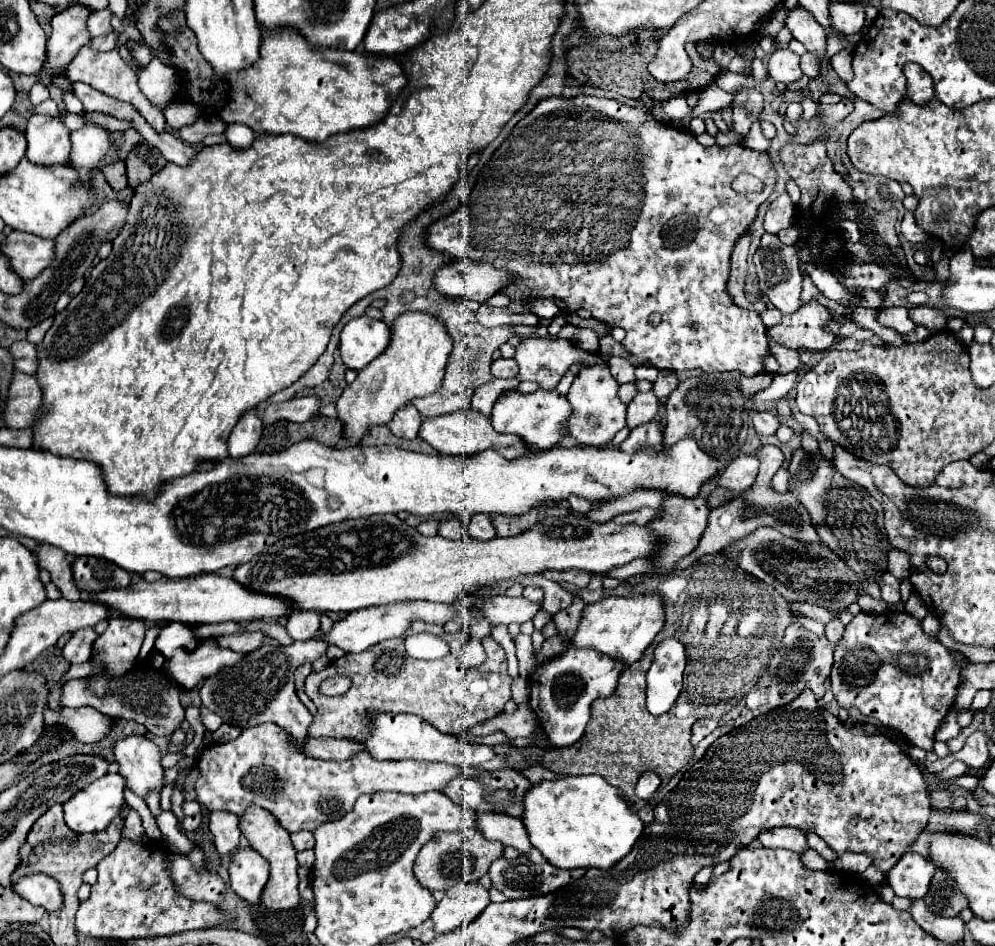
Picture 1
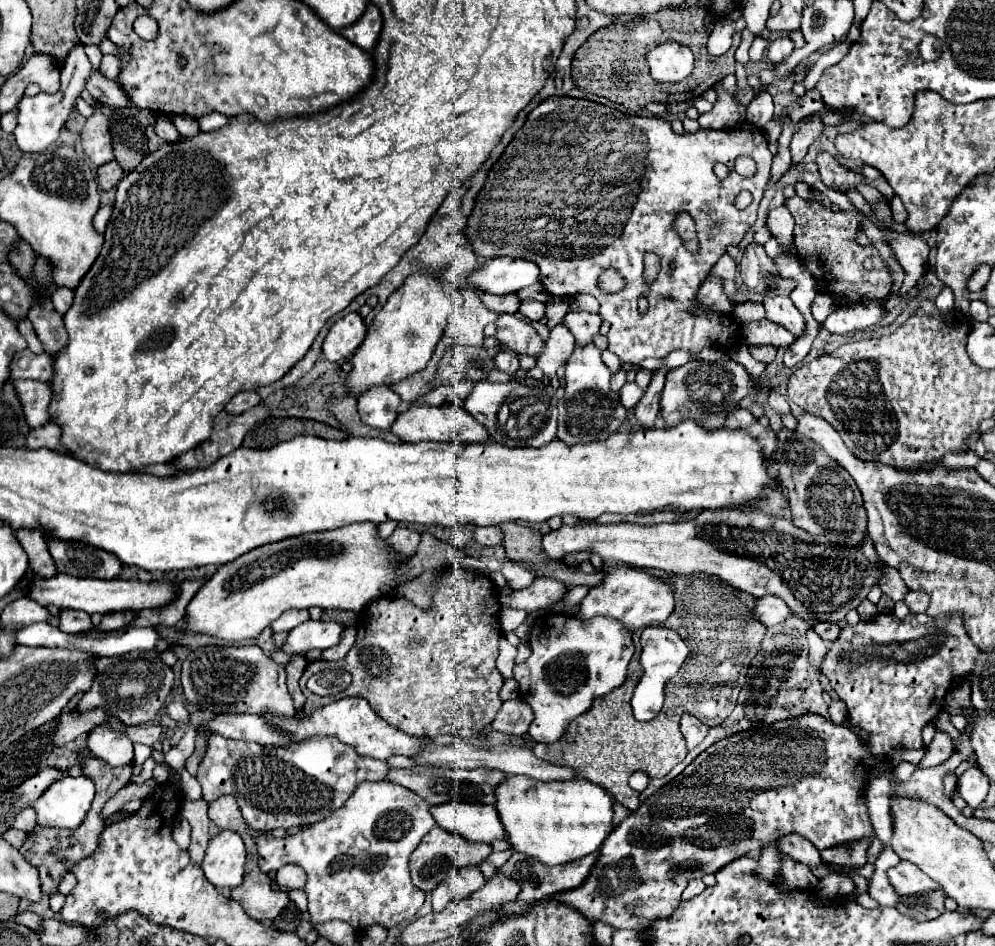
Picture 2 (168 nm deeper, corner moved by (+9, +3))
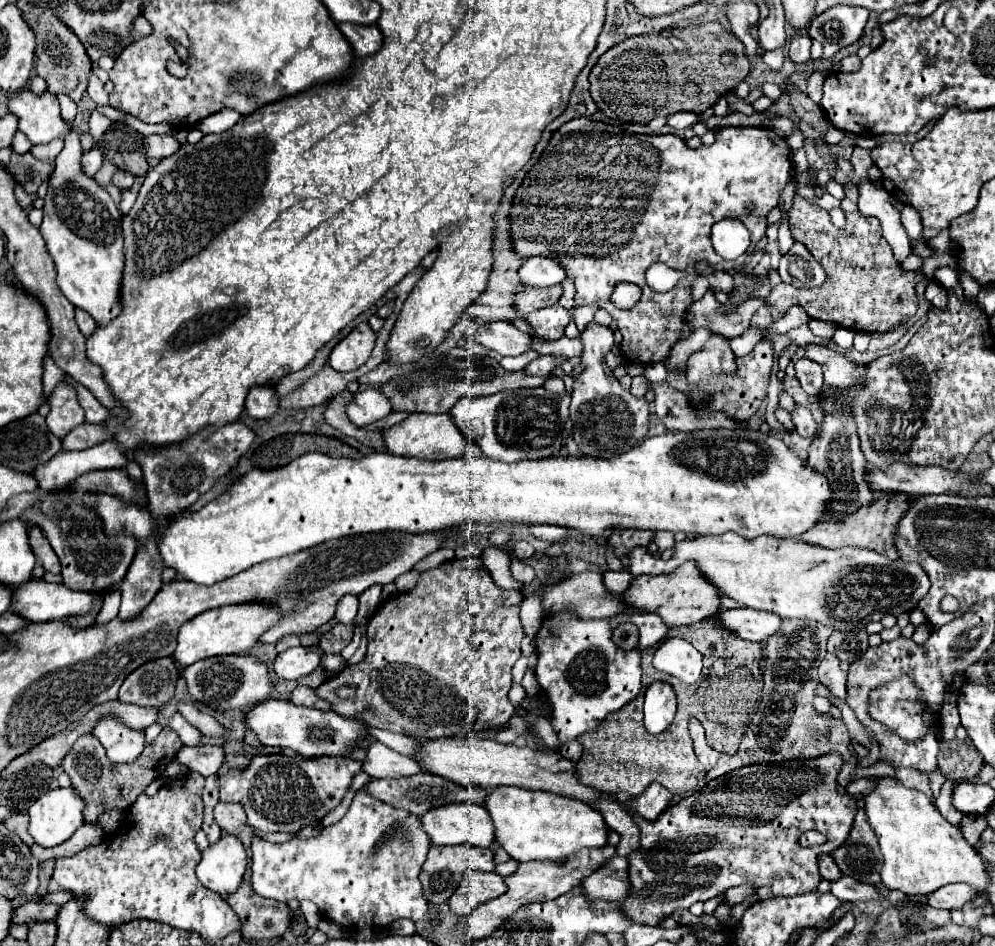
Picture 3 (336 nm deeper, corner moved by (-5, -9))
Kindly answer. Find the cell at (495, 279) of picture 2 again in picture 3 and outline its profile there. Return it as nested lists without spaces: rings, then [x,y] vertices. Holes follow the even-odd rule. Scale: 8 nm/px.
[[[528,258],[522,268],[518,270],[518,278],[522,286],[534,286],[534,288],[548,288],[556,286],[566,278],[566,272],[558,262],[552,258]]]

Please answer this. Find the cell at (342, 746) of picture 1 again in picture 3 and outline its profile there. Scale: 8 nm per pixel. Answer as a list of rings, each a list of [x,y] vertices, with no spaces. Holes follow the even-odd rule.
[[[180,702],[180,704],[178,704],[178,712],[180,712],[192,726],[196,726],[204,736],[208,736],[208,738],[222,738],[222,736],[228,732],[220,722],[216,722],[210,714],[200,712],[194,704],[184,704],[184,702]]]

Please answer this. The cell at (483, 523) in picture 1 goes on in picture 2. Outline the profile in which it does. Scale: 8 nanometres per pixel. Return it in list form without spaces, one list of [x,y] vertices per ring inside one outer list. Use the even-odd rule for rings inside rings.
[[[486,526],[486,528],[476,528],[474,530],[474,540],[482,546],[490,546],[490,548],[496,548],[496,546],[502,546],[502,530],[500,526]]]

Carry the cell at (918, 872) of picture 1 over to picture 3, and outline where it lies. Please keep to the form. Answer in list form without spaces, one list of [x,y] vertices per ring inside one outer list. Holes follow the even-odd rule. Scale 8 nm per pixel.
[[[950,884],[942,886],[942,890],[934,890],[934,894],[926,896],[926,904],[932,908],[946,908],[946,910],[960,910],[976,896],[976,890],[966,884]]]

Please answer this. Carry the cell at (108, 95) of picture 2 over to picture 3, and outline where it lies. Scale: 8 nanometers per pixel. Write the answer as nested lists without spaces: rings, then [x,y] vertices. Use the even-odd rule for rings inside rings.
[[[90,76],[90,84],[88,84],[88,94],[90,98],[98,104],[98,106],[108,106],[108,92],[104,90],[104,84],[96,78],[96,76]]]

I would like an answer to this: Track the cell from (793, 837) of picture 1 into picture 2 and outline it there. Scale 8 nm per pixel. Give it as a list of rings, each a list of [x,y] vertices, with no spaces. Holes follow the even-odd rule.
[[[788,834],[780,838],[780,850],[784,854],[788,854],[790,858],[794,858],[796,862],[802,862],[806,866],[818,866],[822,864],[820,852],[816,850],[816,846],[812,846],[812,842],[808,842],[806,838],[800,838],[796,834]]]

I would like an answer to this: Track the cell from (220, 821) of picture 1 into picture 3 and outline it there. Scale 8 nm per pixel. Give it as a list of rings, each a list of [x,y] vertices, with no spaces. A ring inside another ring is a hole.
[[[174,714],[174,716],[168,720],[168,726],[178,732],[178,736],[182,738],[184,744],[202,746],[202,732],[200,732],[198,728],[194,728],[182,714]]]

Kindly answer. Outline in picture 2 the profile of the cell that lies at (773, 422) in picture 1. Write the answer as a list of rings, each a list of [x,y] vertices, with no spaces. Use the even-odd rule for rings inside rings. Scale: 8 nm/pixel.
[[[734,408],[726,416],[726,426],[728,428],[748,428],[752,424],[756,424],[756,418],[744,408]]]

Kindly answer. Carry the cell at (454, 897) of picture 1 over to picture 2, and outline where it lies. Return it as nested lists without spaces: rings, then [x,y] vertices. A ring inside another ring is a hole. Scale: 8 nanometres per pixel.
[[[462,866],[450,872],[434,890],[432,890],[432,908],[436,912],[444,910],[450,900],[468,898],[472,892],[484,886],[484,876],[478,866]]]

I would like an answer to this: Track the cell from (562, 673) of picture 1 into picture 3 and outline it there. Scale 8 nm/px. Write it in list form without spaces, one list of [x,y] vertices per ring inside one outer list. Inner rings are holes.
[[[624,612],[606,620],[578,620],[572,618],[572,614],[552,614],[552,618],[544,618],[536,634],[538,664],[534,672],[550,706],[550,724],[560,744],[596,730],[610,712],[620,710],[642,692],[642,654],[646,648],[658,644],[666,632],[666,624],[656,614],[644,612]],[[624,622],[638,626],[640,638],[634,650],[622,650],[612,642],[612,630]]]

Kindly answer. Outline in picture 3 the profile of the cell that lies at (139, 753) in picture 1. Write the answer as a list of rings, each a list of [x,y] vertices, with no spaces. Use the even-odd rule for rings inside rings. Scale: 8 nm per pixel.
[[[104,718],[96,724],[92,734],[106,748],[106,754],[114,764],[130,764],[144,750],[144,732],[136,732],[116,718]]]

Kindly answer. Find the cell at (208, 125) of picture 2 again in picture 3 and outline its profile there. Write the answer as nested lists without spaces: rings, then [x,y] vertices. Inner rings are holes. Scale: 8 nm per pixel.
[[[220,110],[212,116],[208,116],[206,120],[198,122],[198,130],[202,130],[204,134],[222,134],[226,130],[230,130],[236,122],[238,122],[240,114],[234,110]]]

